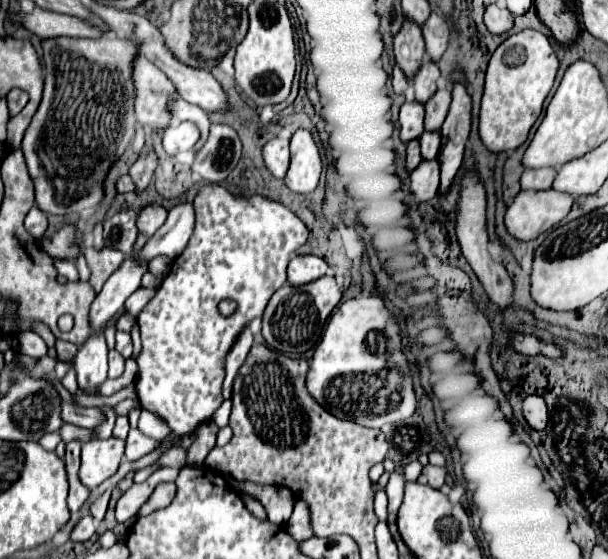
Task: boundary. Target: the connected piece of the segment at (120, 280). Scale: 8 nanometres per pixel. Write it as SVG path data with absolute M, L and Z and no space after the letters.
M127 258L123 266L119 266L119 270L109 276L89 310L89 326L93 334L99 334L107 322L123 308L125 300L141 286L141 276L145 272L147 264L137 264L133 258Z

